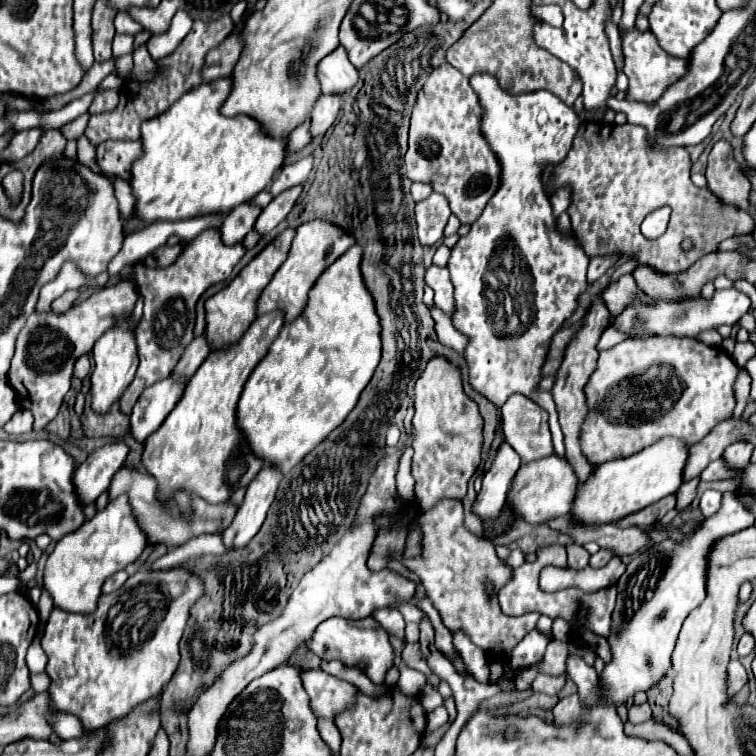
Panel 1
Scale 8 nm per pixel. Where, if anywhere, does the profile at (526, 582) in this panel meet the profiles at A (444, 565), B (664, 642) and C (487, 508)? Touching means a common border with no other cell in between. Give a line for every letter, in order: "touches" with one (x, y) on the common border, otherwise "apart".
A: touches (501, 608)
B: touches (613, 610)
C: apart

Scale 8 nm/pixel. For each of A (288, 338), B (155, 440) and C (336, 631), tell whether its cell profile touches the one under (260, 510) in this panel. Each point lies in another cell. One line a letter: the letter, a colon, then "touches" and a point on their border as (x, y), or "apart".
A: touches (276, 466)
B: touches (256, 475)
C: apart

